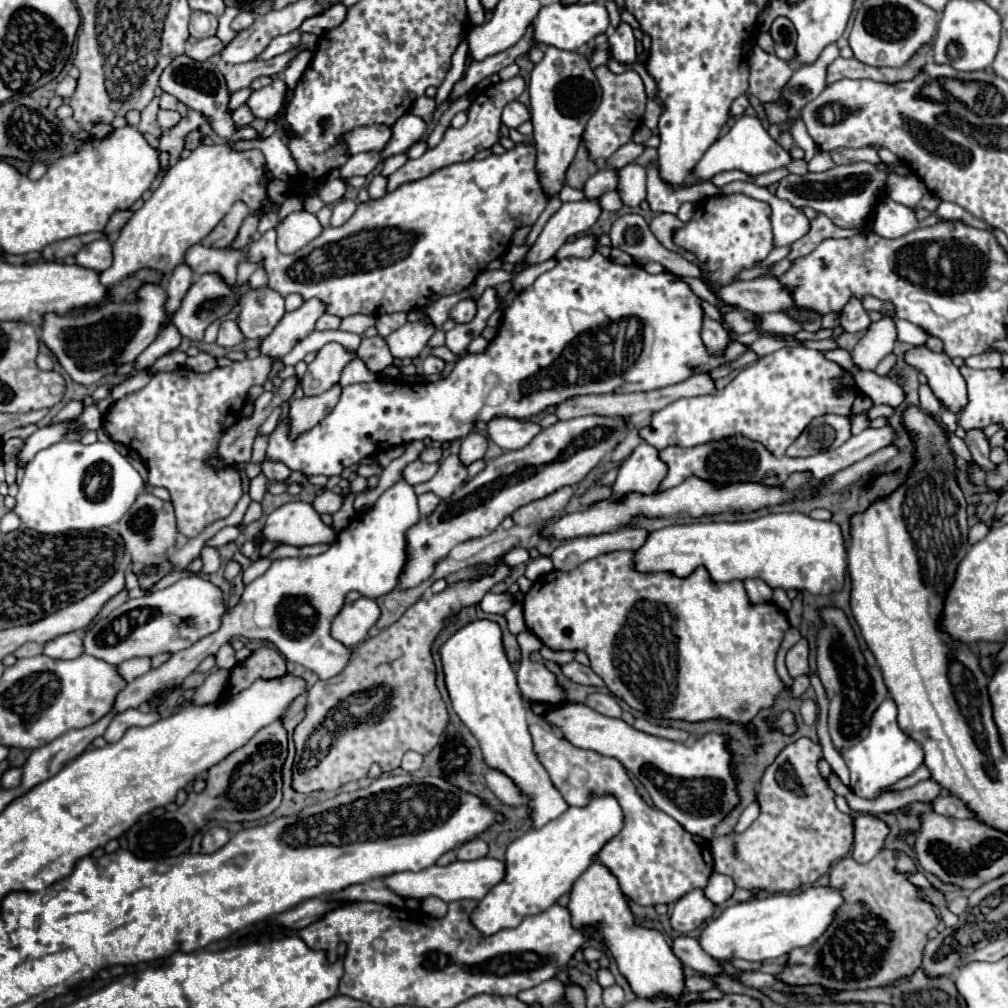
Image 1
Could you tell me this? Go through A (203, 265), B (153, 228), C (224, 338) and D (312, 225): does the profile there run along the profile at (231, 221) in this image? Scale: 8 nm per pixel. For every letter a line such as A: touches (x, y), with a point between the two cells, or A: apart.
A: touches (214, 247)
B: touches (224, 216)
C: apart
D: apart

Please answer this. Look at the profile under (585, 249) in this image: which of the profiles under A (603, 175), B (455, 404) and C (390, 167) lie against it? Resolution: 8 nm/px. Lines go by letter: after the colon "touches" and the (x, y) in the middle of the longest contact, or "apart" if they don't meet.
A: apart
B: touches (577, 256)
C: apart

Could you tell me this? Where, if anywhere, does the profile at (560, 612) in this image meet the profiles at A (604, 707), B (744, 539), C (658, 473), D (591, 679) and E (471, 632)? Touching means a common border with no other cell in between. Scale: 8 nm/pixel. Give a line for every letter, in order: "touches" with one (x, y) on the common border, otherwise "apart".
A: touches (612, 694)
B: touches (683, 576)
C: apart
D: touches (598, 675)
E: apart

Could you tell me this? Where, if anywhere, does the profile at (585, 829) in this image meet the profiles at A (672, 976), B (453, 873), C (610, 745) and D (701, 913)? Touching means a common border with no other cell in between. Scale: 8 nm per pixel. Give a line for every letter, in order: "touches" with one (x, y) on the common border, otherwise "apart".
A: touches (581, 874)
B: touches (496, 884)
C: apart
D: apart

